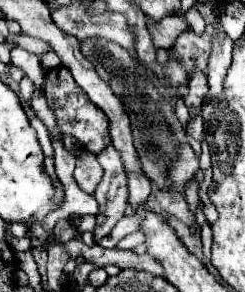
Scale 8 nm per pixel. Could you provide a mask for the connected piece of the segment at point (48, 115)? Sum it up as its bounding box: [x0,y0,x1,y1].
[30,89,60,135]

